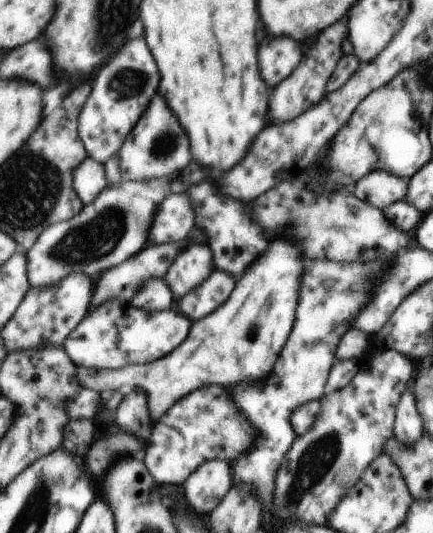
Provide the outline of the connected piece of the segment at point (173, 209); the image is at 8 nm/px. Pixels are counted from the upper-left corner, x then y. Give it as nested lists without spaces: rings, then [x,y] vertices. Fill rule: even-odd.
[[[186,192],[167,196],[157,208],[148,244],[173,243],[186,238],[194,228],[194,218],[194,208]]]

